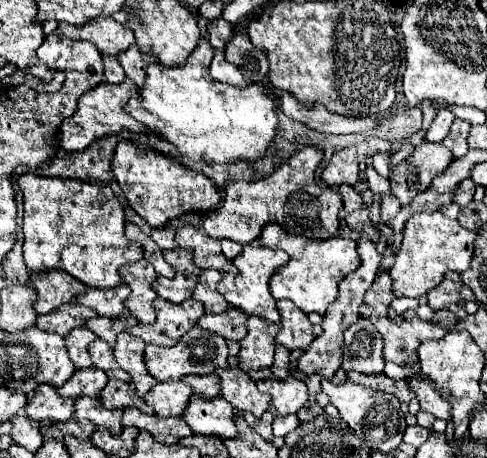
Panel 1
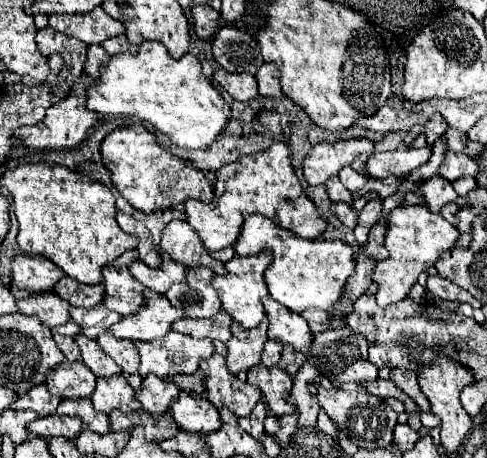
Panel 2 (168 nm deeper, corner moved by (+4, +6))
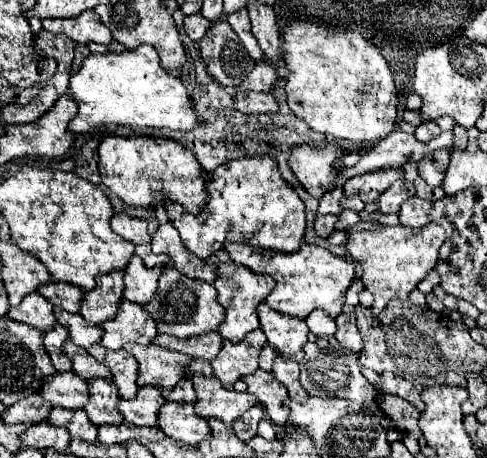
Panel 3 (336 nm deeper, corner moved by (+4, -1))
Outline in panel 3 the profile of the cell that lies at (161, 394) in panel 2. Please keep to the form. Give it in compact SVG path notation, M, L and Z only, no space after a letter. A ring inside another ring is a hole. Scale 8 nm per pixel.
M142 386L138 388L132 400L120 400L116 404L116 410L124 416L126 422L134 426L152 426L154 428L160 404L164 404L160 390L152 386Z

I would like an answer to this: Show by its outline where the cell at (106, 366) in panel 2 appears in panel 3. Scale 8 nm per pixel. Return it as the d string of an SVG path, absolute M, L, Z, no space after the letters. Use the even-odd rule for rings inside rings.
M68 340L68 344L62 344L62 352L72 360L72 372L78 374L80 378L84 378L84 380L90 380L90 378L106 378L106 380L110 380L112 378L108 368L104 368L84 348L72 344L70 340Z

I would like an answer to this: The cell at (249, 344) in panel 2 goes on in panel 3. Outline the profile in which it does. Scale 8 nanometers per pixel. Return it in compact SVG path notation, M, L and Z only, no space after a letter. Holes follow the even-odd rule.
M262 330L250 332L238 344L224 342L218 356L210 362L212 376L218 378L224 388L232 390L236 380L258 370L258 356L264 342L266 342L266 336Z

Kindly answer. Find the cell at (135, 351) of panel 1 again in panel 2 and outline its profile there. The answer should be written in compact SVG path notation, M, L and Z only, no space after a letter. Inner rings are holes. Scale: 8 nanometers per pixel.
M110 331L102 333L96 341L104 349L104 353L110 355L122 367L122 375L126 377L126 381L130 383L130 387L134 391L140 391L140 385L142 385L142 377L138 373L140 357L136 353L134 343L130 339L118 339Z

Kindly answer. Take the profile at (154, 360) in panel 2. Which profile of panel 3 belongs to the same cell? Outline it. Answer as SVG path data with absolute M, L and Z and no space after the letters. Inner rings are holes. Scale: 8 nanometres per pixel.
M124 344L124 350L138 362L138 386L172 388L180 378L184 378L184 368L188 366L184 354L138 344Z

